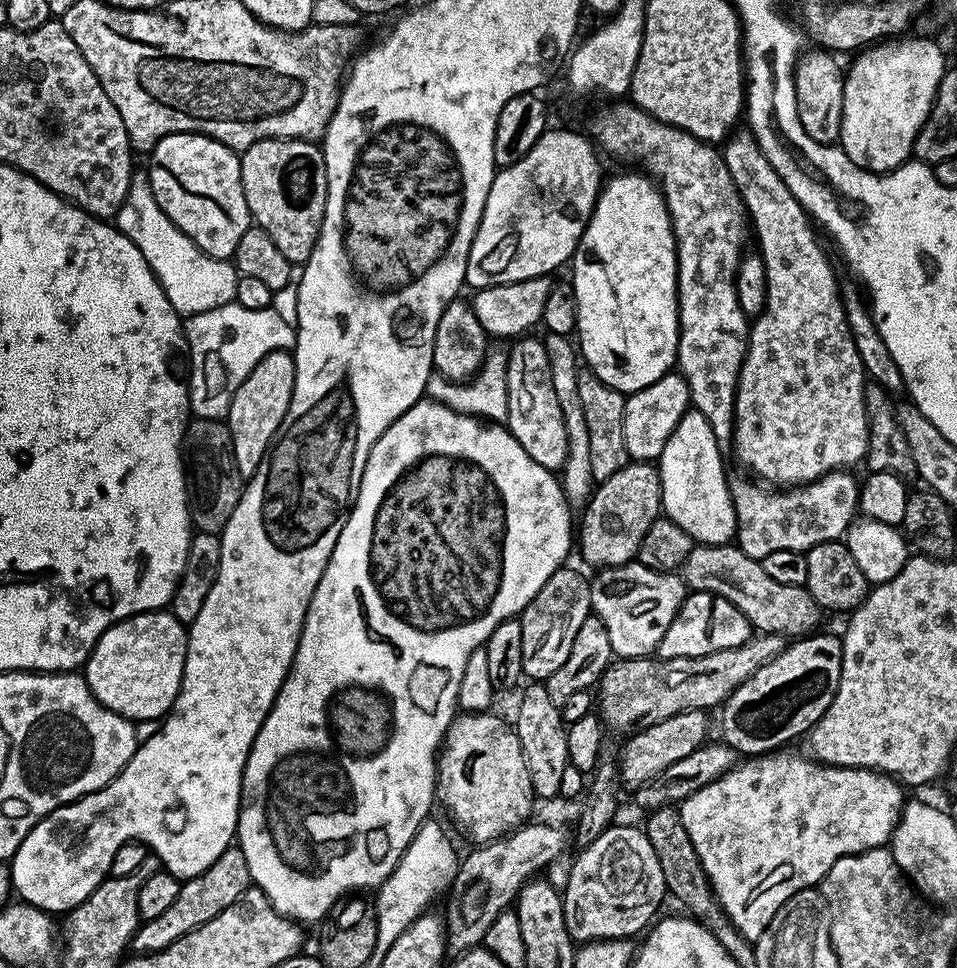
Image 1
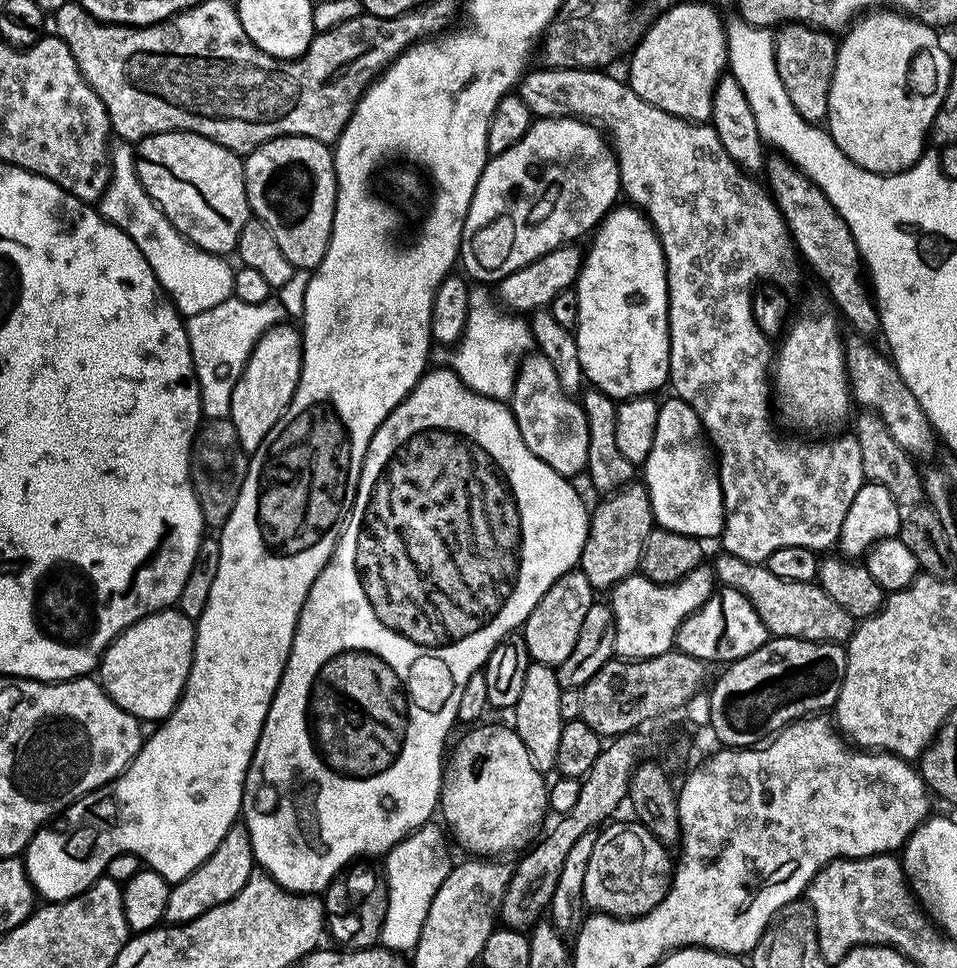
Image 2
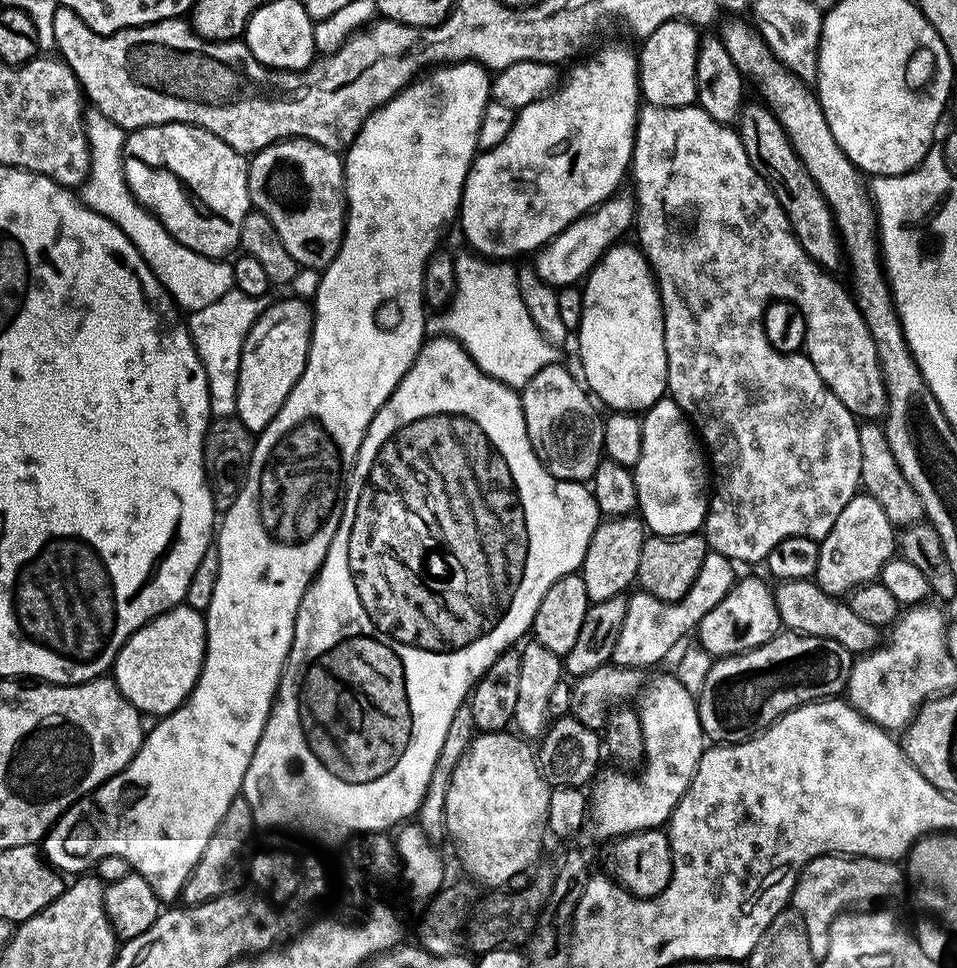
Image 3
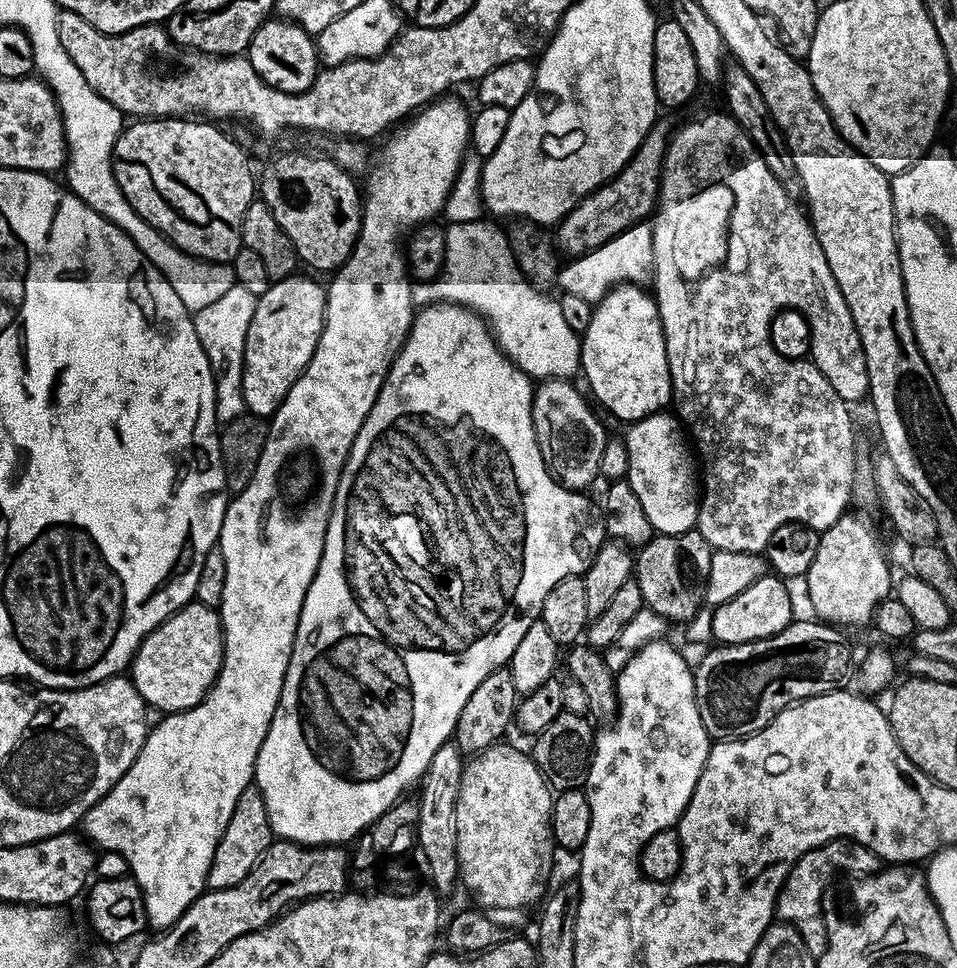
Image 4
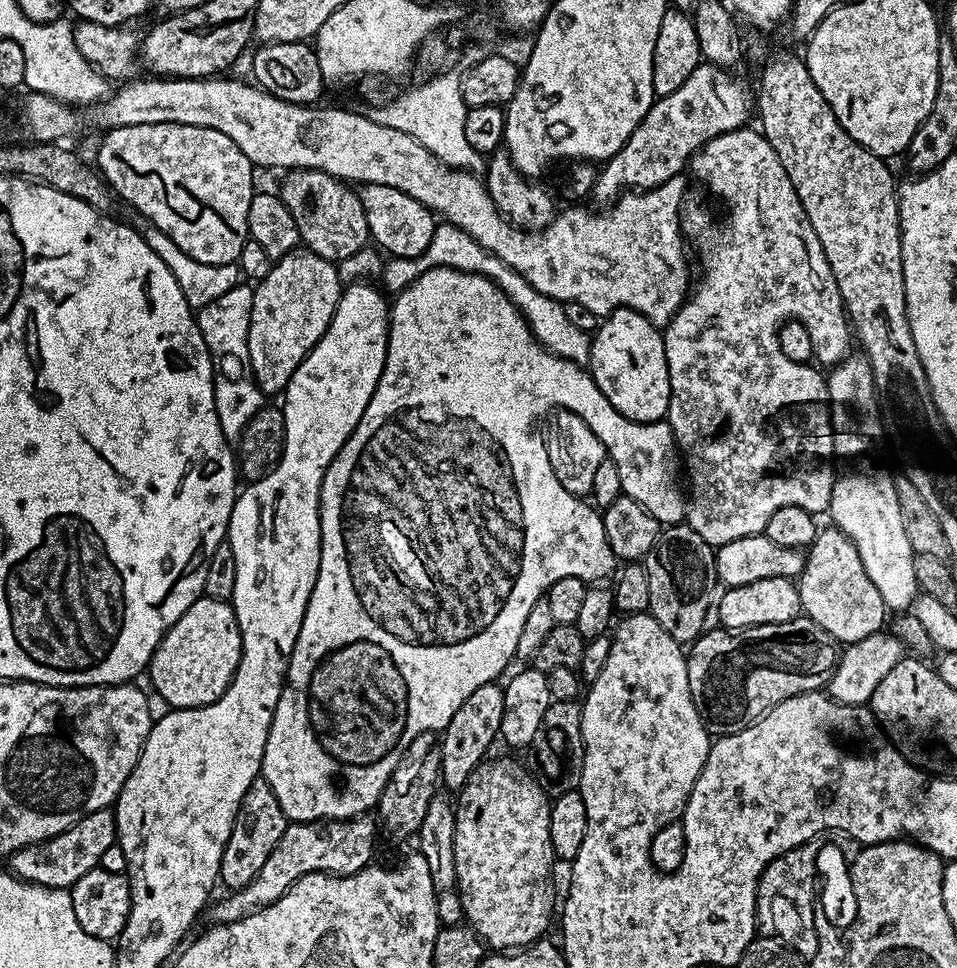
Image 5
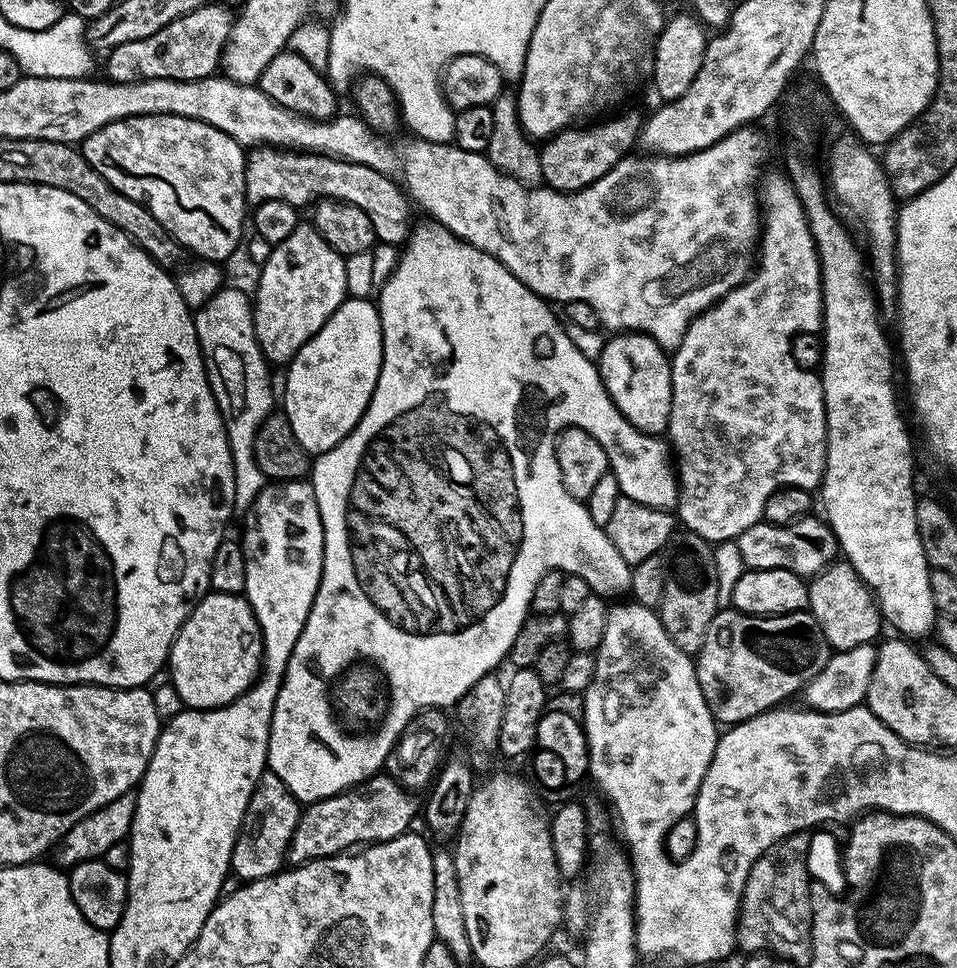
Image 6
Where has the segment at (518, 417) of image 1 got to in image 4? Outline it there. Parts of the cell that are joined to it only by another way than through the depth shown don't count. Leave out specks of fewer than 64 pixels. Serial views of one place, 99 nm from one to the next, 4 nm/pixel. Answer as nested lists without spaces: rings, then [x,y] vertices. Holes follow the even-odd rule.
[[[549,378],[539,381],[532,393],[532,425],[538,442],[538,450],[542,454],[548,473],[569,490],[588,490],[588,487],[600,476],[602,449],[606,447],[610,436],[609,433],[604,433],[604,424],[596,417],[597,409],[590,403],[589,397],[583,391],[580,393],[574,385],[572,380]]]

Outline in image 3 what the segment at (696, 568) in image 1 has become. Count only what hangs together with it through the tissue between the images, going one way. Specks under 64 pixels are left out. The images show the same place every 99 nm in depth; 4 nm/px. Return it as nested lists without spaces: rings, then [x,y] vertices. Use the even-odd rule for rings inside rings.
[[[813,579],[781,581],[775,587],[774,594],[781,625],[789,631],[801,632],[807,636],[830,638],[840,646],[845,646],[848,652],[853,654],[870,652],[879,645],[879,629],[858,617],[845,601],[821,590],[819,584]]]

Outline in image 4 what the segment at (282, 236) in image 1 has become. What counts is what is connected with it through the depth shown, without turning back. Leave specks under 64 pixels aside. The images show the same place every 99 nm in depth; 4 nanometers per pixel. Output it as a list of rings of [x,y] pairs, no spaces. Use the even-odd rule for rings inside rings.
[[[284,152],[276,156],[258,176],[259,199],[270,206],[278,226],[286,230],[286,238],[294,242],[294,250],[301,261],[320,272],[335,273],[348,261],[356,239],[360,237],[360,213],[362,211],[362,192],[354,181],[353,173],[336,165],[335,160],[324,156],[311,156],[308,152]]]

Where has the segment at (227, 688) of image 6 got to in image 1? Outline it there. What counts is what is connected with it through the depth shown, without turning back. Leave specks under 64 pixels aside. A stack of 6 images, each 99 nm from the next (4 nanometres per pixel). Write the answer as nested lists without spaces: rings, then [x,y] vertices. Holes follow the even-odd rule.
[[[171,614],[157,615],[149,632],[144,632],[128,648],[128,653],[123,656],[116,652],[111,656],[108,653],[107,639],[102,638],[92,650],[91,656],[86,661],[86,679],[89,688],[96,696],[96,701],[104,708],[109,708],[127,720],[139,722],[141,720],[159,721],[175,705],[176,696],[180,693],[180,683],[184,677],[184,658],[188,654],[188,634],[185,625],[176,621]]]

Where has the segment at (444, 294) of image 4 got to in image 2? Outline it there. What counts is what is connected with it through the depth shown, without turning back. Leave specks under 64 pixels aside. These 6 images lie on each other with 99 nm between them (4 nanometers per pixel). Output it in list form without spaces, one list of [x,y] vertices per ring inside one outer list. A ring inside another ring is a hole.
[[[476,286],[468,294],[468,317],[460,339],[454,345],[450,367],[466,387],[491,400],[511,401],[516,375],[524,357],[533,351],[532,330],[527,319],[505,310],[488,297],[489,289]]]

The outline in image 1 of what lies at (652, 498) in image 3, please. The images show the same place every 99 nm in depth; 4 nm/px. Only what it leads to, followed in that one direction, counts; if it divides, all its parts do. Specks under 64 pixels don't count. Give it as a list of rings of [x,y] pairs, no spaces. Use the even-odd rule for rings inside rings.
[[[689,410],[682,414],[678,426],[674,426],[674,432],[670,434],[658,461],[660,506],[663,515],[671,523],[678,525],[685,536],[701,545],[727,545],[736,535],[736,515],[732,505],[732,495],[728,489],[730,476],[729,473],[724,473],[724,460],[720,457],[720,452],[722,445],[714,438],[710,422],[706,422],[706,418],[702,418],[700,412]]]

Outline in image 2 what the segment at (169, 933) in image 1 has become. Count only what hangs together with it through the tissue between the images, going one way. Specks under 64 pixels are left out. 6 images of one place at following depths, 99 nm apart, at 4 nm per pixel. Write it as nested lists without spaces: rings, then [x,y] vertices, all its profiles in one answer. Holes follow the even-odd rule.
[[[237,822],[230,830],[226,830],[226,838],[218,842],[218,850],[214,850],[214,854],[210,854],[210,858],[206,858],[202,866],[198,866],[185,880],[172,885],[172,893],[168,899],[167,923],[184,924],[187,920],[206,914],[206,910],[234,898],[242,890],[242,886],[246,886],[253,871],[254,861],[248,827]]]

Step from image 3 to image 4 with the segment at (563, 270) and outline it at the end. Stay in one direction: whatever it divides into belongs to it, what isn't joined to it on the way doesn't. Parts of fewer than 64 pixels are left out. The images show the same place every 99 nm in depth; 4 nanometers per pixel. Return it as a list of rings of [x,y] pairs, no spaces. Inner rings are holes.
[[[660,126],[653,127],[624,169],[613,180],[584,197],[574,206],[574,210],[566,213],[563,220],[555,225],[554,244],[563,255],[565,252],[565,257],[586,254],[589,248],[597,248],[610,242],[610,238],[622,234],[630,226],[647,221],[653,215],[652,204],[654,208],[658,200],[660,169],[664,163],[668,141],[669,137],[666,132],[664,136]]]

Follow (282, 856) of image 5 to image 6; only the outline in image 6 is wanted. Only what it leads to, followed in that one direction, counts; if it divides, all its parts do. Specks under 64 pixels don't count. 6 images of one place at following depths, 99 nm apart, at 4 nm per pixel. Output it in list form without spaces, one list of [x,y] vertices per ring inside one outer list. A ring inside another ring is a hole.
[[[377,774],[371,776],[369,780],[362,784],[357,784],[355,788],[347,788],[344,792],[339,792],[336,796],[331,796],[325,800],[319,800],[307,805],[301,811],[298,818],[298,826],[292,835],[292,841],[288,847],[286,857],[289,865],[309,864],[312,860],[321,860],[327,856],[339,856],[355,849],[357,846],[367,846],[386,842],[390,838],[398,838],[402,833],[409,831],[413,827],[412,819],[418,816],[418,800],[416,800],[409,789],[403,788],[397,780],[393,780],[387,774]]]

